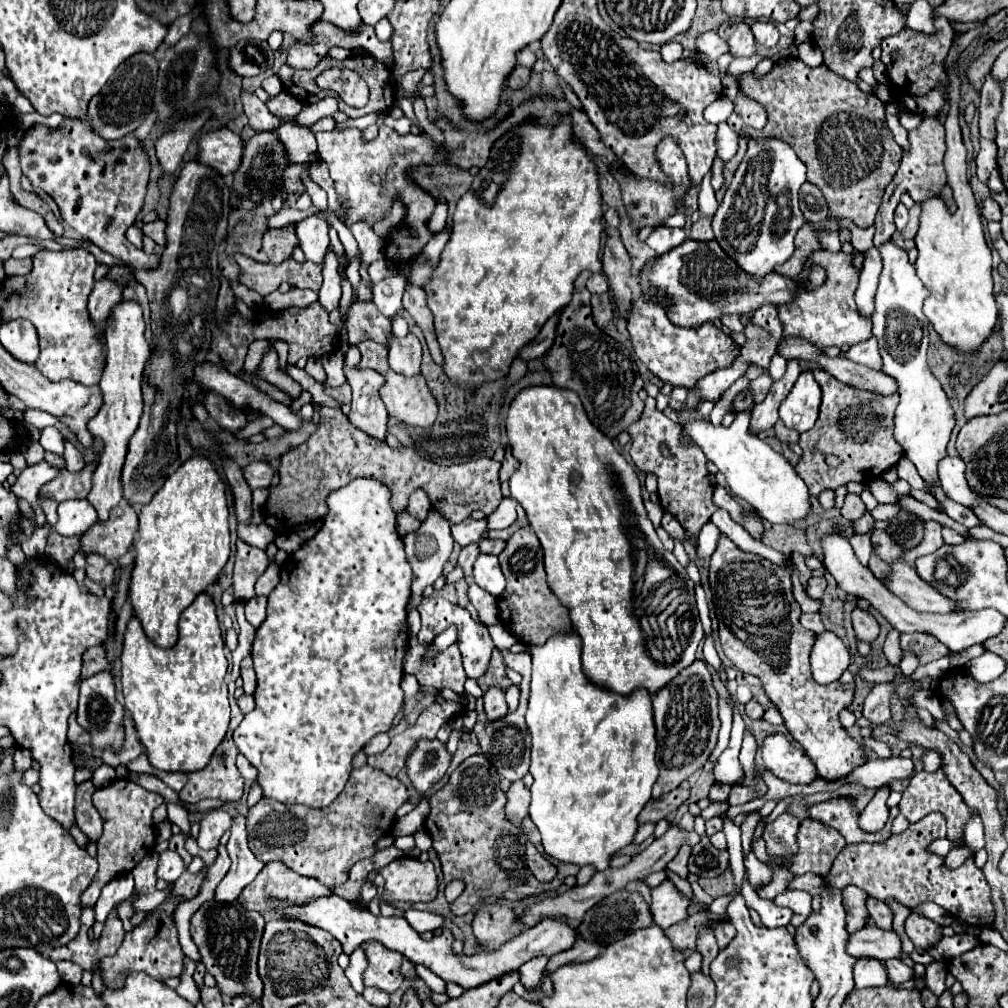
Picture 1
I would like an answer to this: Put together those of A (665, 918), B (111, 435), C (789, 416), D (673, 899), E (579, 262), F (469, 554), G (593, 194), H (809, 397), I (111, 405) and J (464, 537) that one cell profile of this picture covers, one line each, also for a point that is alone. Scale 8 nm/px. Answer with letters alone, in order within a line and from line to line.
A D
B I
C H
E G
F
J

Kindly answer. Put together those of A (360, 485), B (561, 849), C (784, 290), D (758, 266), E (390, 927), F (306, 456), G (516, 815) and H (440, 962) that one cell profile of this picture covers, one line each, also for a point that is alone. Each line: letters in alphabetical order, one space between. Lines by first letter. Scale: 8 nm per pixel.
A
B
C
D
E H
F
G

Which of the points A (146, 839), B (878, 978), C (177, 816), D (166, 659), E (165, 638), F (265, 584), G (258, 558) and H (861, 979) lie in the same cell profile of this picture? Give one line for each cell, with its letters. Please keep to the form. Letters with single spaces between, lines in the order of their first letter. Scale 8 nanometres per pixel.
A
B H
C
D
E
F
G

